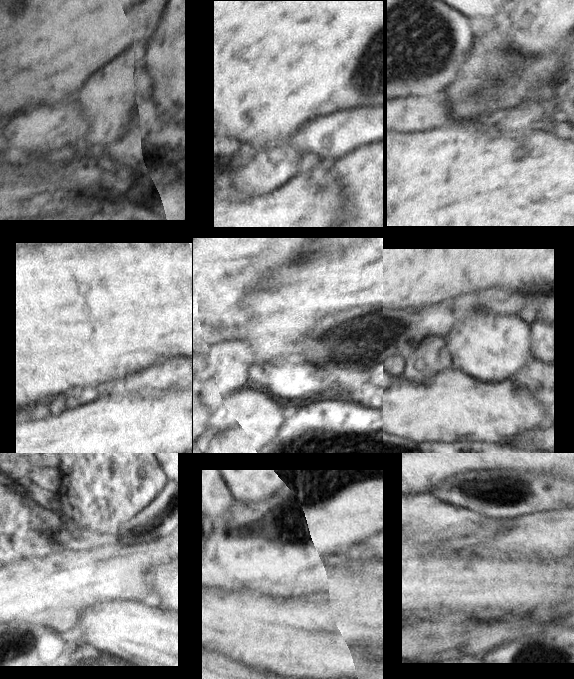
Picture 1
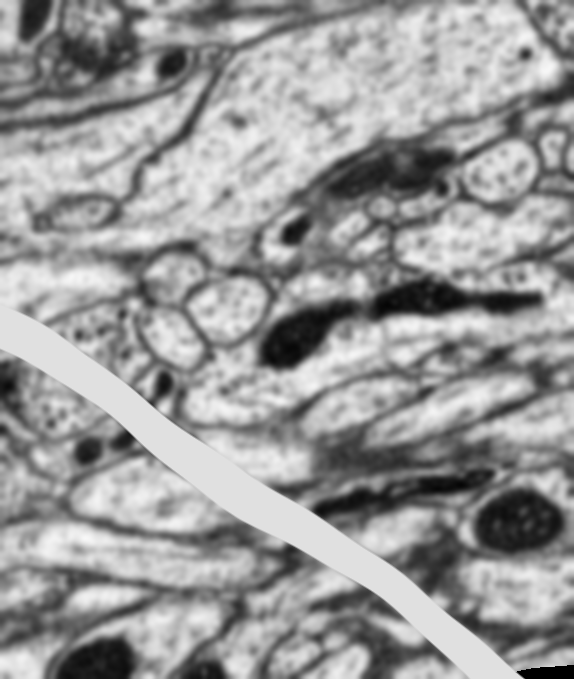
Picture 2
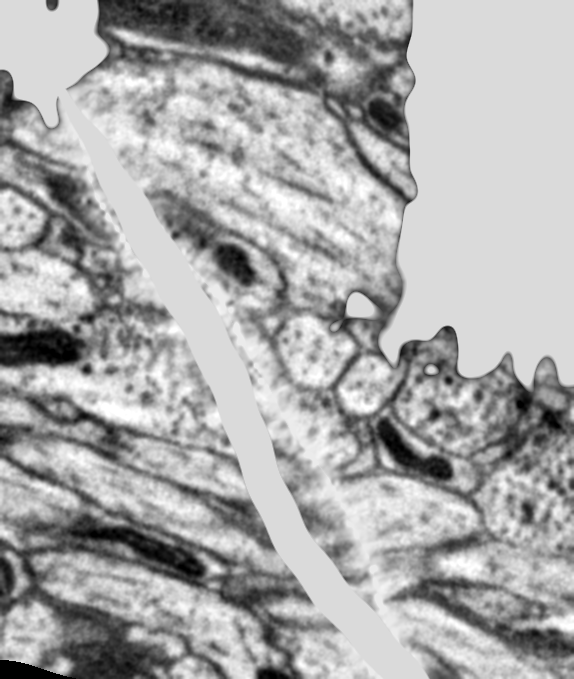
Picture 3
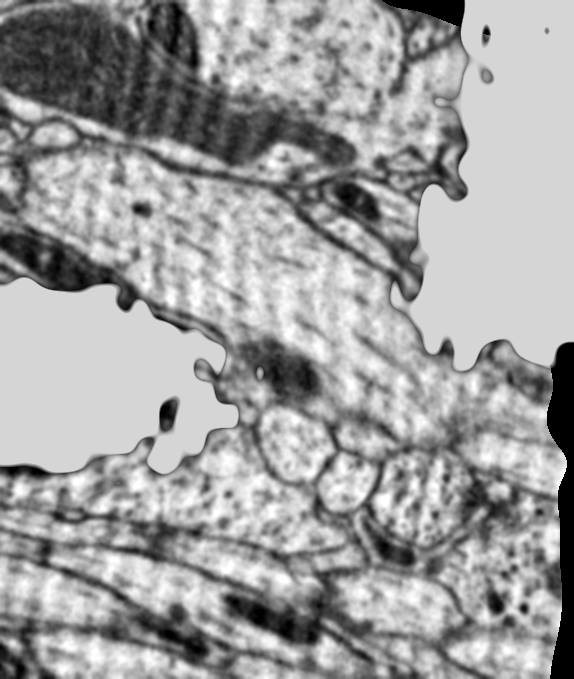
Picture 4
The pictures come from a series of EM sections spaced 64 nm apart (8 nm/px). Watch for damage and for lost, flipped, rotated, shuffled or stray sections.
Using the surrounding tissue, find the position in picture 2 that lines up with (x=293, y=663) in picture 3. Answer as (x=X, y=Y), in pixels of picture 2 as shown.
(x=189, y=647)

